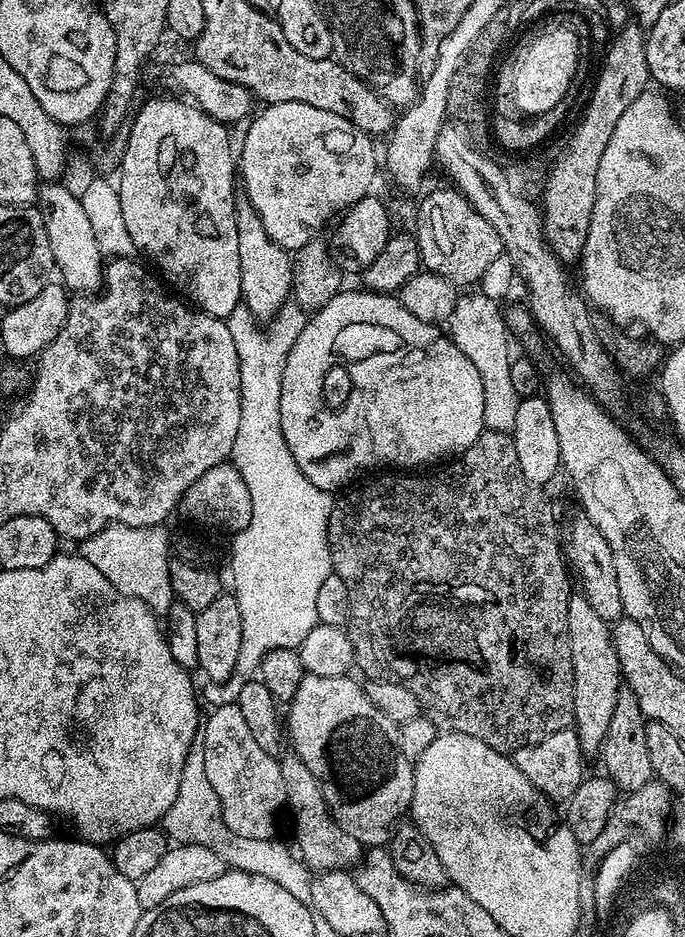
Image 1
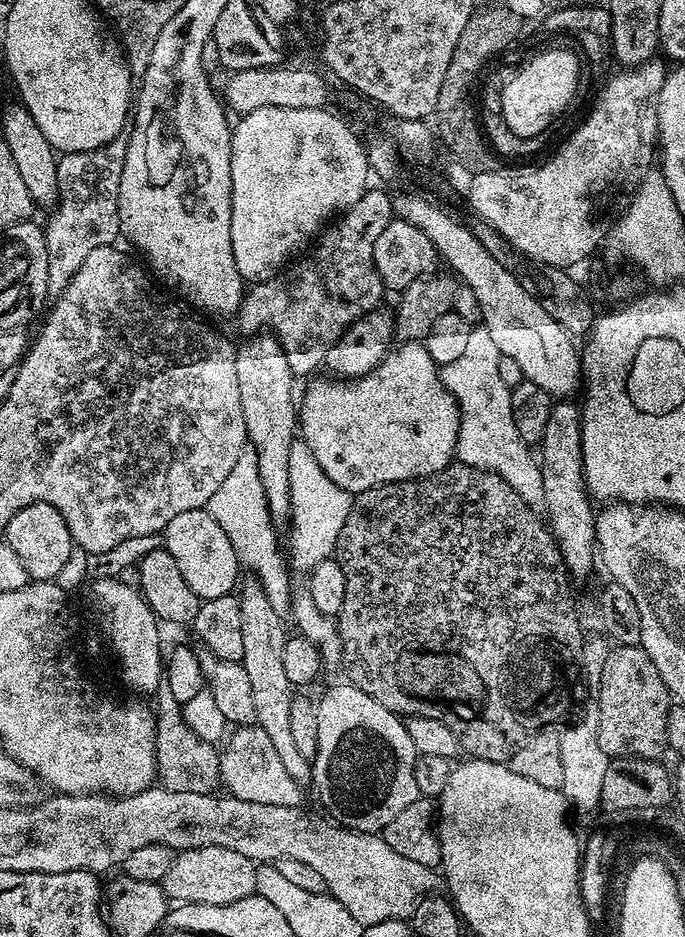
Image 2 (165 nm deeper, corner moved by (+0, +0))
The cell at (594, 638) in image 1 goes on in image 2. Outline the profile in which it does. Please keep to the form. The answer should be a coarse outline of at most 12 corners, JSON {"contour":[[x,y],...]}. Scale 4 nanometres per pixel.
{"contour":[[553,403],[538,445],[546,522],[569,577],[598,564],[581,405]]}

